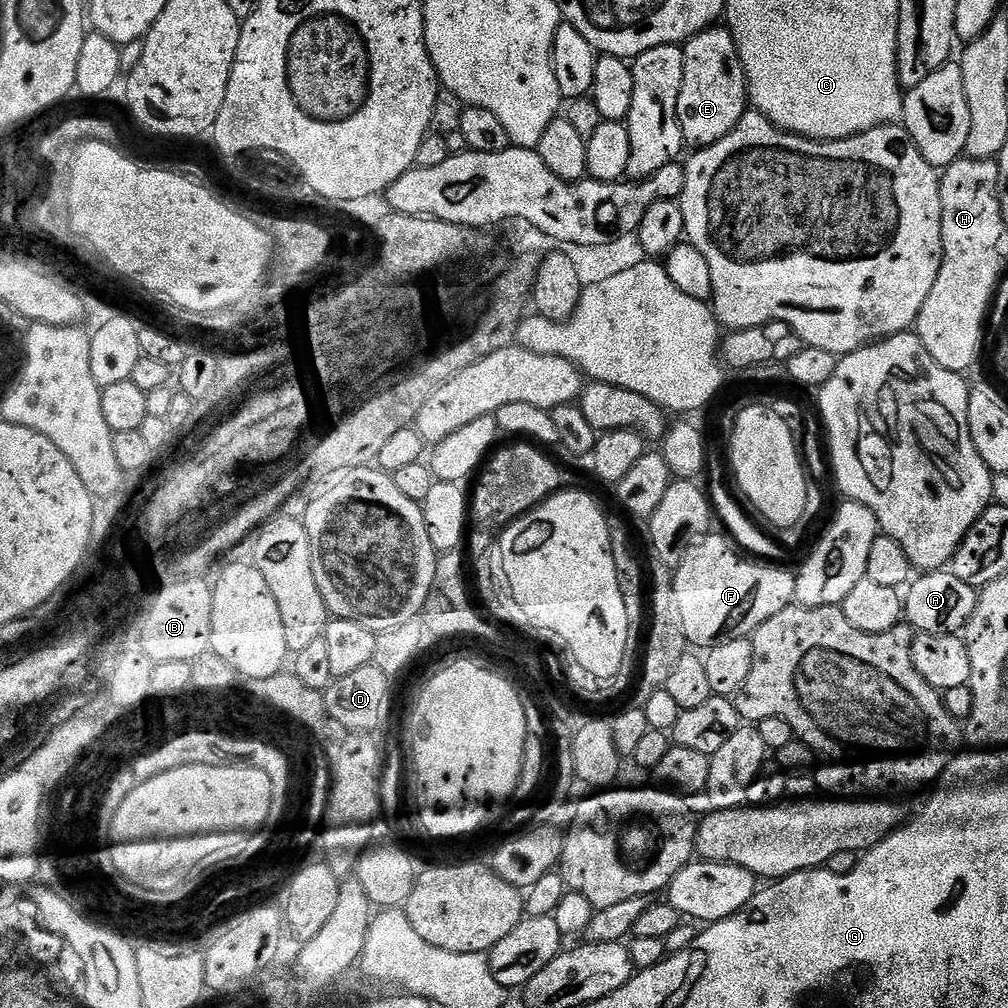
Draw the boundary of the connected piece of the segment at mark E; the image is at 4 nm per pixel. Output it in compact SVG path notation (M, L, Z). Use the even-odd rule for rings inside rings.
M713 26L700 32L683 45L684 73L682 90L678 94L678 122L682 126L684 143L707 146L726 138L734 126L749 111L748 83L744 67L738 58L738 46L732 33L724 26Z

